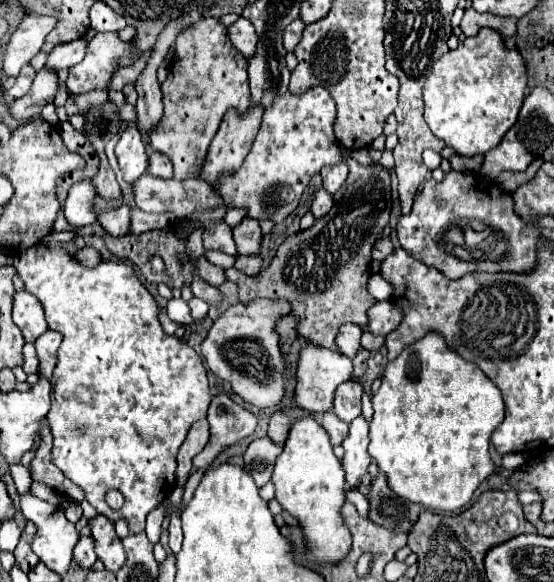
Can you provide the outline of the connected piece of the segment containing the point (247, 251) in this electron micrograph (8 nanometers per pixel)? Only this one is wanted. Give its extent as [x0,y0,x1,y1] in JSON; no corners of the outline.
[234,218,262,256]

